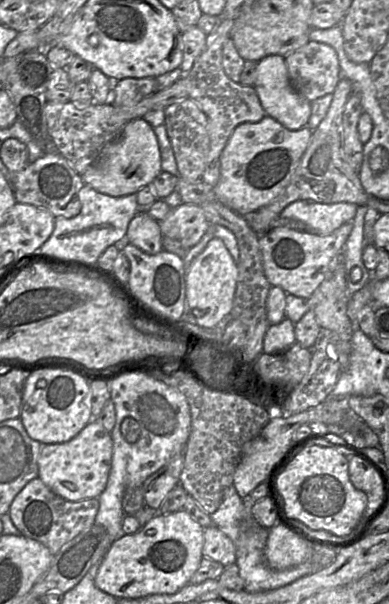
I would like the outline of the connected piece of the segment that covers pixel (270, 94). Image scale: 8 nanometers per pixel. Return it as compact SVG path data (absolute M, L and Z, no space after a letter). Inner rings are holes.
M268 55L256 63L256 79L253 88L265 113L285 128L297 131L307 126L311 116L311 102L292 87L284 56Z

